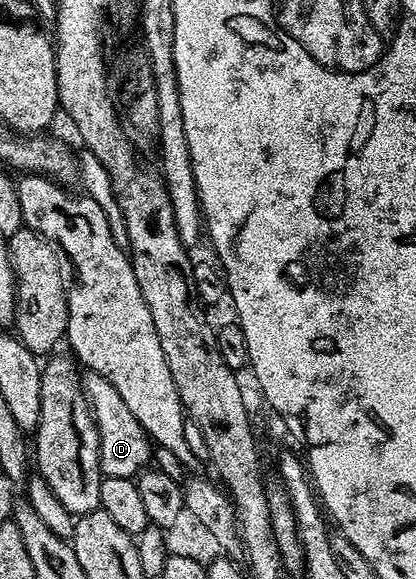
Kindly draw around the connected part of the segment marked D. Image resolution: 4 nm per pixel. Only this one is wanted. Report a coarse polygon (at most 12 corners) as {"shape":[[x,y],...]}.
{"shape":[[86,371],[102,477],[134,479],[155,448],[115,386]]}

